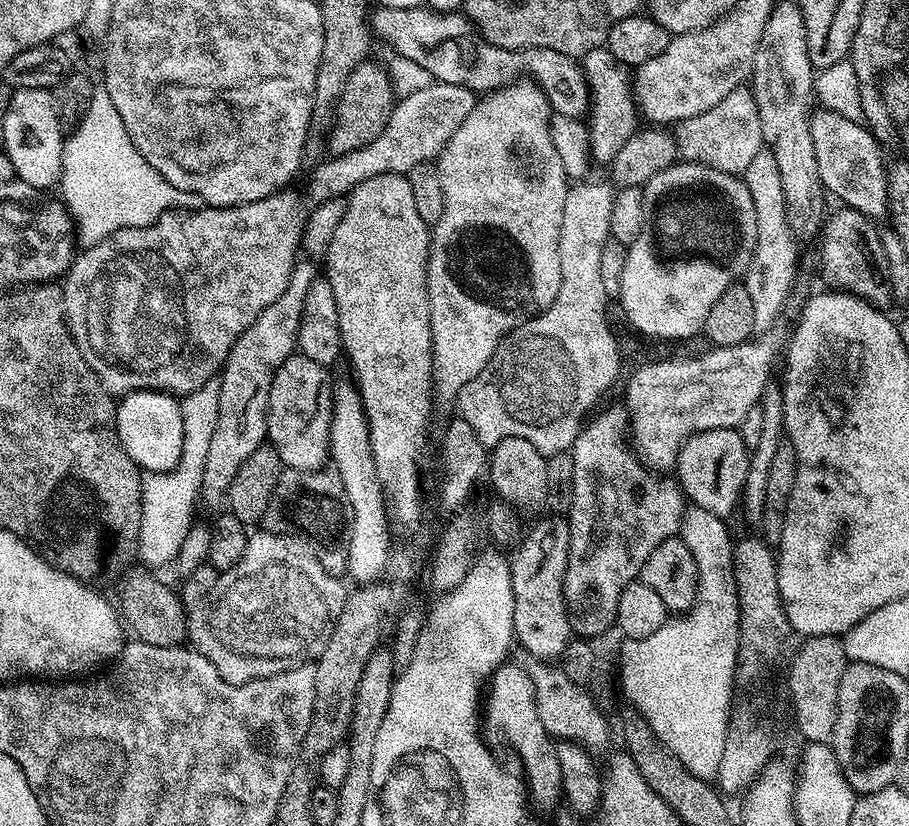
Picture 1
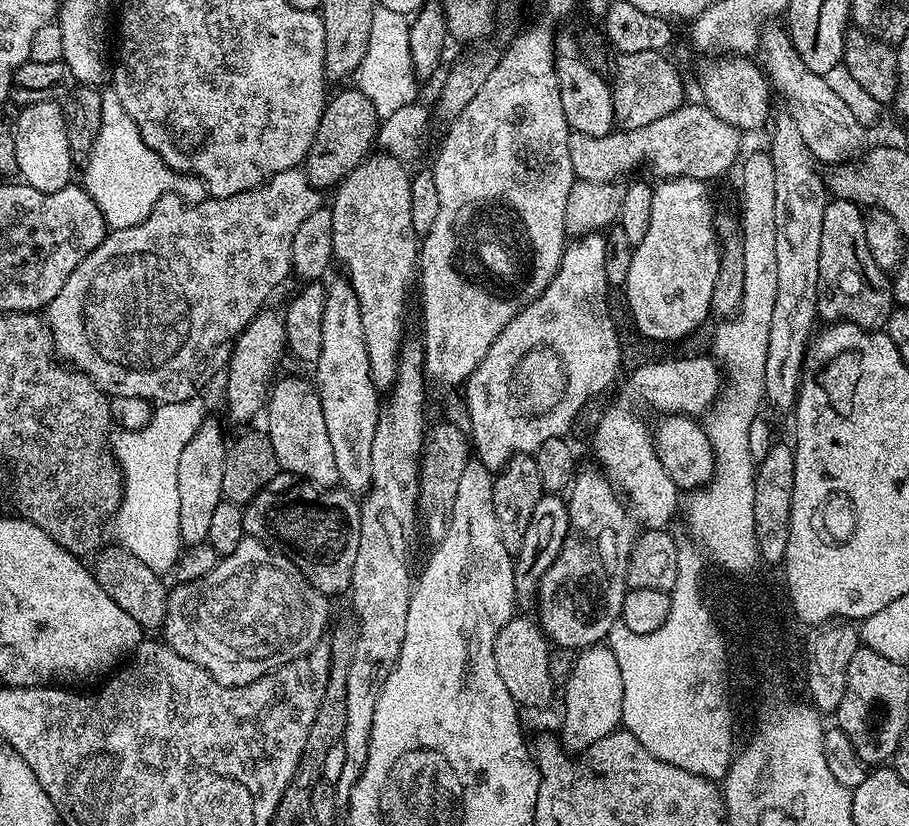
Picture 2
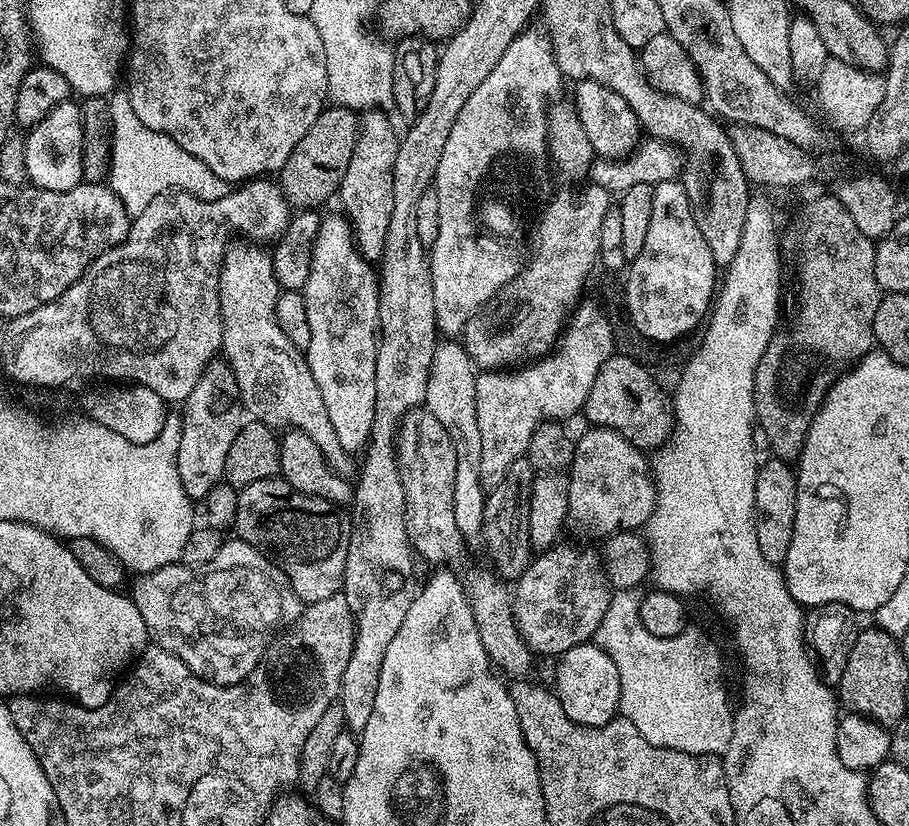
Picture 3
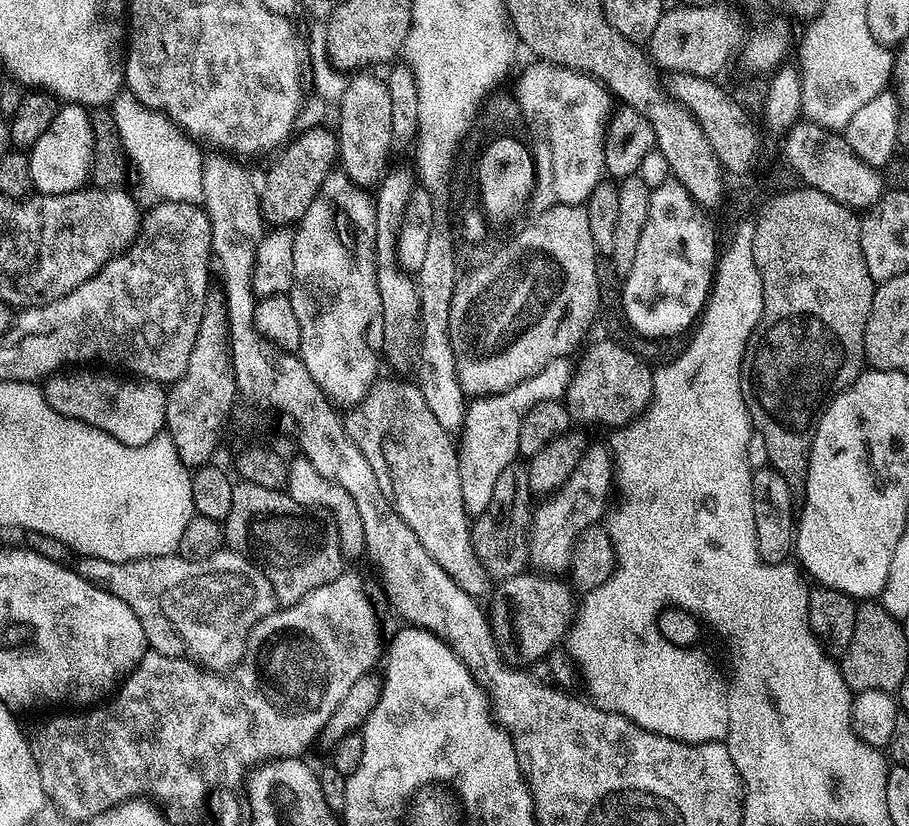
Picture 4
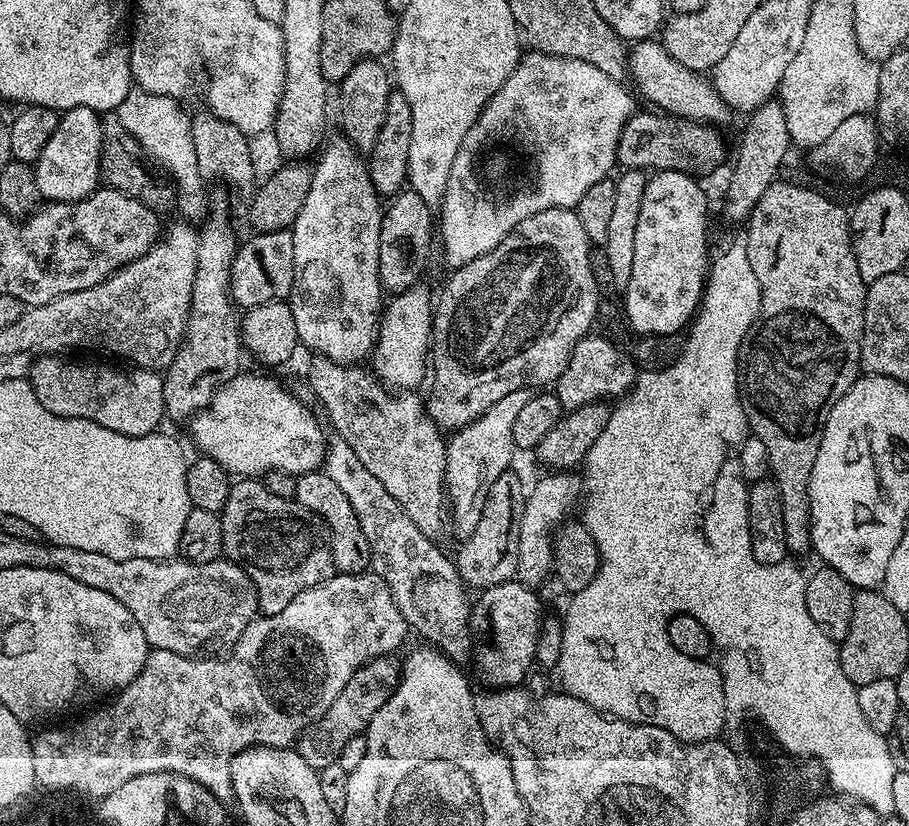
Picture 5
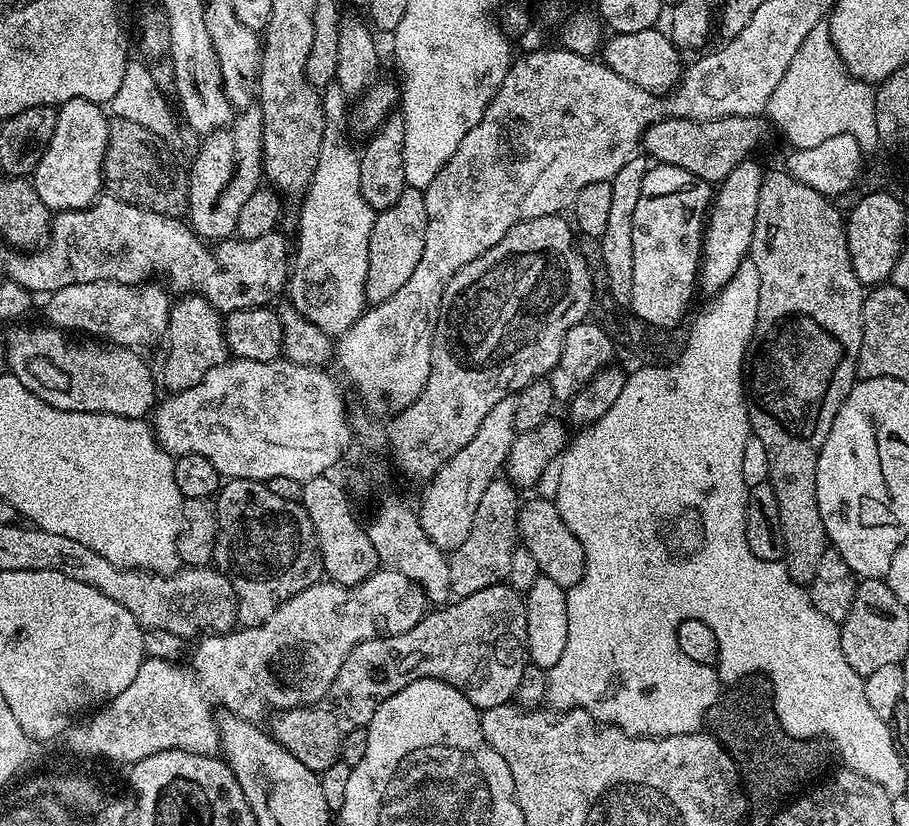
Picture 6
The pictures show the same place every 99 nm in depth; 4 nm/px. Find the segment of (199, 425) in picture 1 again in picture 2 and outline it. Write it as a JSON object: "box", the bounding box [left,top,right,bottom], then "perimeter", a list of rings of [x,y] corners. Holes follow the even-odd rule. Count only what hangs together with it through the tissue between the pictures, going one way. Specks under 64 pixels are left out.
{"box":[110,398,205,574],"perimeter":[[[200,398],[170,402],[153,407],[146,427],[137,432],[116,430],[110,436],[110,451],[124,474],[124,497],[114,517],[115,543],[161,574],[175,569],[182,551],[178,530],[178,458],[182,458],[186,442],[194,438],[205,418]]]}

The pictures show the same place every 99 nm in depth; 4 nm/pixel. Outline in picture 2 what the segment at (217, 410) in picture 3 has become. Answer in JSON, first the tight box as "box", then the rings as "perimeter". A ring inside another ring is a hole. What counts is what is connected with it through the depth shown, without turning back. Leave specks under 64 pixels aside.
{"box":[178,418,229,545],"perimeter":[[[205,418],[194,438],[186,442],[182,458],[178,458],[178,530],[181,545],[203,544],[210,534],[210,521],[222,494],[222,466],[229,445],[224,444],[224,432],[212,418]]]}

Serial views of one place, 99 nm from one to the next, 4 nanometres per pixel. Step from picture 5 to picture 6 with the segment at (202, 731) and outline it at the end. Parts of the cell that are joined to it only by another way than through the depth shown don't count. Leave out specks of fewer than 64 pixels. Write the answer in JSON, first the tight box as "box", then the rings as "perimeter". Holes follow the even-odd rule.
{"box":[71,567,426,766],"perimeter":[[[381,567],[354,586],[331,582],[312,584],[294,594],[294,598],[270,614],[266,622],[244,626],[227,634],[205,635],[192,656],[192,668],[183,668],[183,663],[157,656],[145,658],[134,682],[118,694],[114,705],[92,724],[92,728],[83,728],[71,736],[72,748],[77,752],[103,752],[123,760],[127,766],[150,758],[150,754],[175,748],[203,756],[215,753],[221,743],[217,717],[212,717],[212,700],[217,700],[225,713],[253,722],[260,722],[267,708],[291,710],[316,704],[330,690],[338,670],[354,646],[379,636],[406,634],[425,614],[426,597],[419,584],[406,579],[393,568]]]}

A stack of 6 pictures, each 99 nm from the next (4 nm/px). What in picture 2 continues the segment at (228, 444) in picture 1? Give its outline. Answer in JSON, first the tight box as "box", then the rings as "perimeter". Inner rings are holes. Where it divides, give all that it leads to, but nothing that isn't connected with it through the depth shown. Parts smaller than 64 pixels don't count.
{"box":[224,310,288,424],"perimeter":[[[261,310],[244,327],[244,331],[237,336],[232,346],[232,354],[226,365],[228,385],[225,386],[224,392],[228,395],[228,416],[236,424],[244,424],[247,420],[254,419],[259,412],[261,415],[274,383],[274,377],[277,375],[276,367],[279,366],[280,359],[286,356],[288,339],[284,329],[284,317],[279,311],[268,311]]]}

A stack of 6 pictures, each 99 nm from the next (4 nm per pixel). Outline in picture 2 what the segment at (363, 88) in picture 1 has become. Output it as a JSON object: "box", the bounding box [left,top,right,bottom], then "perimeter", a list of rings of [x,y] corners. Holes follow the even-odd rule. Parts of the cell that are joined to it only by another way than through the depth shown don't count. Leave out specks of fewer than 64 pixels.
{"box":[306,87,382,190],"perimeter":[[[357,87],[344,88],[337,96],[335,93],[324,105],[316,137],[308,151],[306,171],[310,182],[326,190],[326,187],[330,188],[345,180],[362,161],[368,159],[377,143],[381,123],[382,119],[375,112],[374,104]]]}

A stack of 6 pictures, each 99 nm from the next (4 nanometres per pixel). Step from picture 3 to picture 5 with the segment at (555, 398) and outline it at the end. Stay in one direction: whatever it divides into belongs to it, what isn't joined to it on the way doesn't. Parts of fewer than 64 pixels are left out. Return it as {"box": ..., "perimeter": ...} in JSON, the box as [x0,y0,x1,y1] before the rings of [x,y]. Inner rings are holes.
{"box":[444,389,529,538],"perimeter":[[[529,389],[514,390],[506,394],[490,410],[486,410],[474,422],[464,428],[453,431],[447,441],[446,474],[444,486],[446,489],[446,504],[450,509],[450,524],[456,527],[457,537],[463,538],[474,534],[474,526],[478,526],[478,518],[482,518],[482,506],[486,502],[486,494],[495,480],[509,471],[514,453],[514,422],[522,406],[526,406]]]}

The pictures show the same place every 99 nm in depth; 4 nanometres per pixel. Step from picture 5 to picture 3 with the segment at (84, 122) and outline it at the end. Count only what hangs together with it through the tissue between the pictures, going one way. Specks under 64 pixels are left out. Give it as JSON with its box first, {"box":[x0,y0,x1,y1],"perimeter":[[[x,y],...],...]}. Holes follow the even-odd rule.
{"box":[24,98,84,192],"perimeter":[[[70,98],[54,106],[54,110],[50,110],[50,114],[42,118],[42,122],[27,129],[24,149],[28,180],[35,187],[65,192],[81,184],[84,175],[82,174],[82,118],[79,103]]]}

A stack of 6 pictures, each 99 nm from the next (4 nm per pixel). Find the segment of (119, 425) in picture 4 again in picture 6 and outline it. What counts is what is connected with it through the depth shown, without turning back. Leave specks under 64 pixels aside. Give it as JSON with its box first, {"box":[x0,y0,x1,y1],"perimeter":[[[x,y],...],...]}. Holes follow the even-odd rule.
{"box":[8,326,158,420],"perimeter":[[[16,326],[12,333],[8,336],[8,364],[11,375],[18,378],[18,382],[22,382],[22,386],[26,386],[26,390],[30,390],[38,398],[42,398],[42,402],[46,402],[50,406],[54,406],[58,410],[66,410],[67,412],[105,412],[114,416],[125,416],[131,420],[139,420],[147,417],[155,409],[158,403],[158,395],[156,396],[156,384],[152,381],[152,372],[148,369],[148,364],[143,360],[139,351],[130,348],[121,348],[119,346],[101,346],[99,343],[92,342],[88,344],[75,344],[75,339],[69,338],[61,329],[51,326],[43,326],[44,328],[20,328],[24,326]]]}

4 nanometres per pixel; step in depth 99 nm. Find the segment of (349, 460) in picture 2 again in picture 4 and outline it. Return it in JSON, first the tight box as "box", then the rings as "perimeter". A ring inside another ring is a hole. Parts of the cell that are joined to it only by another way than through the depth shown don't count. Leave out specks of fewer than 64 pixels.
{"box":[290,170,380,406],"perimeter":[[[334,170],[328,176],[326,182],[322,184],[322,190],[316,195],[314,202],[310,202],[310,210],[306,210],[306,214],[302,214],[302,218],[295,225],[294,231],[296,233],[296,241],[294,242],[296,283],[293,284],[290,295],[294,306],[294,314],[298,317],[298,326],[302,329],[302,338],[298,349],[299,358],[306,366],[306,370],[310,370],[310,378],[314,378],[314,382],[318,382],[318,386],[327,394],[333,404],[337,406],[343,406],[343,404],[359,405],[363,401],[364,395],[371,390],[372,385],[378,380],[378,375],[376,375],[376,352],[368,345],[368,327],[371,326],[372,319],[377,319],[380,316],[380,299],[378,298],[378,286],[376,285],[376,247],[374,246],[376,206],[373,197],[365,189],[358,187],[342,170]]]}

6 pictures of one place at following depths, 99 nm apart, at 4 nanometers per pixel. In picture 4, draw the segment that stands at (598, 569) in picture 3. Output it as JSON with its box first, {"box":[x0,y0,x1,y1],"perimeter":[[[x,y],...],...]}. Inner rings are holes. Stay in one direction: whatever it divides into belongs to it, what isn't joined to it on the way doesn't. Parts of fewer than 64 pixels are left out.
{"box":[490,570,578,666],"perimeter":[[[525,570],[516,576],[503,577],[495,585],[490,596],[490,623],[496,640],[500,643],[500,651],[509,661],[524,666],[532,666],[528,664],[535,660],[543,661],[550,652],[561,647],[562,641],[572,631],[578,600],[577,597],[572,597],[573,589],[569,581],[560,579],[564,578],[556,574]]]}

